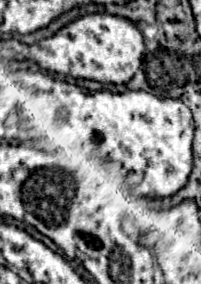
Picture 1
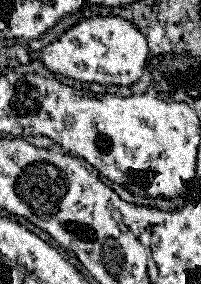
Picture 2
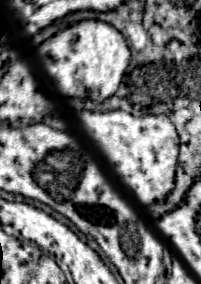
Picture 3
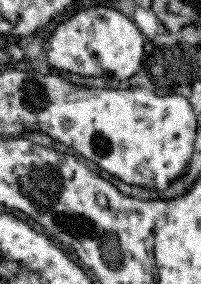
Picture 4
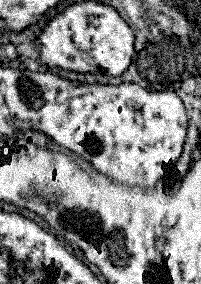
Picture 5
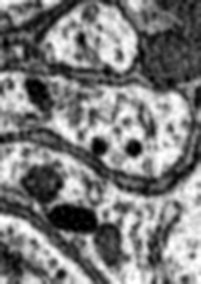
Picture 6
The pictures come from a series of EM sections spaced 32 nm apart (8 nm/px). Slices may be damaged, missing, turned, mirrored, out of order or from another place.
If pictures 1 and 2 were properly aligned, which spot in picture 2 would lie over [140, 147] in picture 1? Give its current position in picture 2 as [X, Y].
[146, 153]

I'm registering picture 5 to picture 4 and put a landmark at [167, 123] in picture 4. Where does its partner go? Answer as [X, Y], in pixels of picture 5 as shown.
[160, 122]

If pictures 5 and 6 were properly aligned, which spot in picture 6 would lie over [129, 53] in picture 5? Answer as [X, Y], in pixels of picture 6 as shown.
[136, 54]

